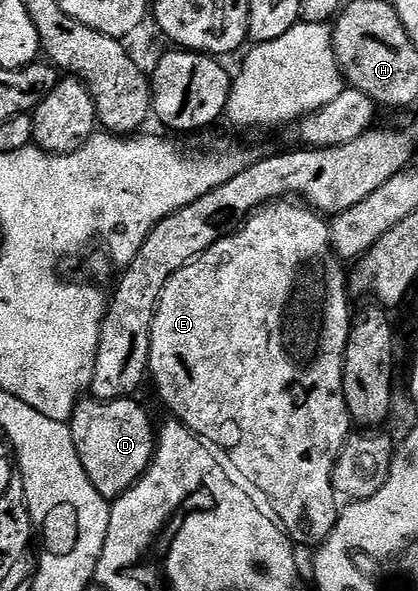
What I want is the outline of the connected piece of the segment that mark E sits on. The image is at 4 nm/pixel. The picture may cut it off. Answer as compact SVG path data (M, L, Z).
M286 199L273 202L250 214L237 229L227 233L208 251L189 261L183 269L176 271L176 275L168 279L168 283L164 283L164 291L158 296L158 306L150 328L148 373L152 381L154 377L154 385L158 388L163 403L174 412L171 414L177 420L197 437L201 437L207 446L226 452L225 460L229 468L243 482L246 480L255 485L270 500L269 510L286 536L298 547L302 545L317 547L326 541L336 527L336 519L340 512L340 501L334 488L334 464L352 433L352 422L344 403L342 386L344 355L352 324L351 294L348 292L348 273L347 270L342 270L341 264L343 265L343 262L334 252L330 242L330 227L325 216L319 215L302 203L291 203Z

